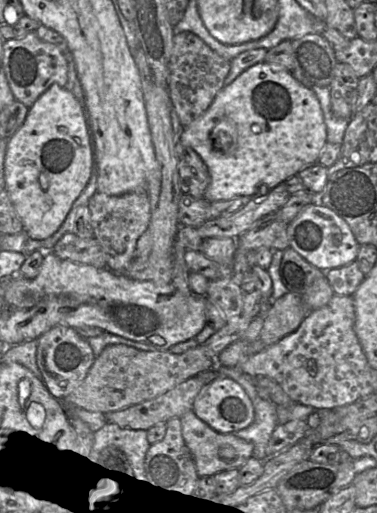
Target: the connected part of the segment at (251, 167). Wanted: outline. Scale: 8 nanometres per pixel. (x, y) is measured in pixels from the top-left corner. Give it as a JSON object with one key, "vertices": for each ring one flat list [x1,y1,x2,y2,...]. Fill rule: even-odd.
{"vertices":[[260,62,241,73,231,84,221,88,209,108,182,130,178,141,191,147,206,165,210,183,205,190,204,199,213,203,237,197,263,197,304,168,318,163,319,155,327,143,327,129,315,93,283,67],[223,126,236,129,237,148,233,153,215,147,217,131,219,135,230,136,226,130,221,129]]}

